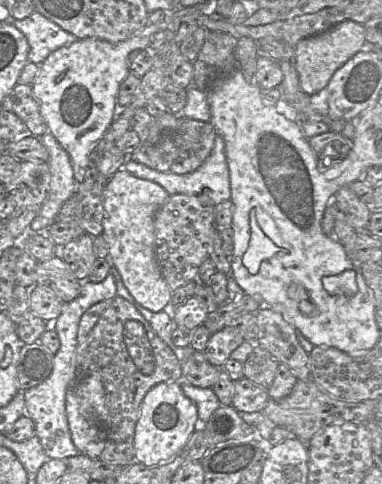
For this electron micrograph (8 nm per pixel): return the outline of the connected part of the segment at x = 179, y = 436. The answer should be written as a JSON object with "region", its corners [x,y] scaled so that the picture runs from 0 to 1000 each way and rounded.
{"region":[[[416,791],[385,810],[369,835],[351,897],[353,950],[385,963],[440,955],[474,932],[503,895],[524,884],[537,890],[537,876],[524,876],[518,866],[516,839],[479,812],[469,791]]]}

